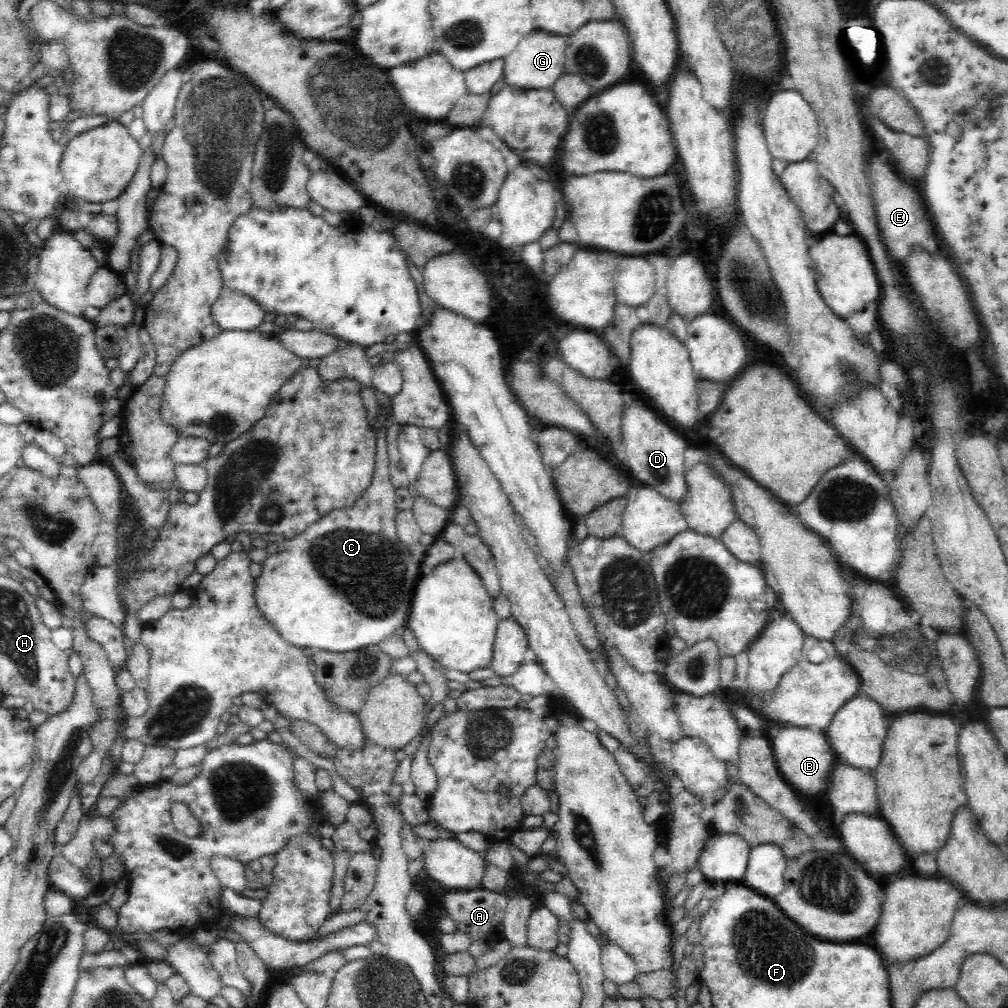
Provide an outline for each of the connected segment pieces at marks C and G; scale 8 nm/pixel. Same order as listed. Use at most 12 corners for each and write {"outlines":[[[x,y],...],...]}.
{"outlines":[[[381,405],[352,506],[255,578],[288,644],[348,652],[406,628],[422,574],[397,534]],[[532,31],[503,58],[503,80],[551,89],[565,74],[565,35]]]}

